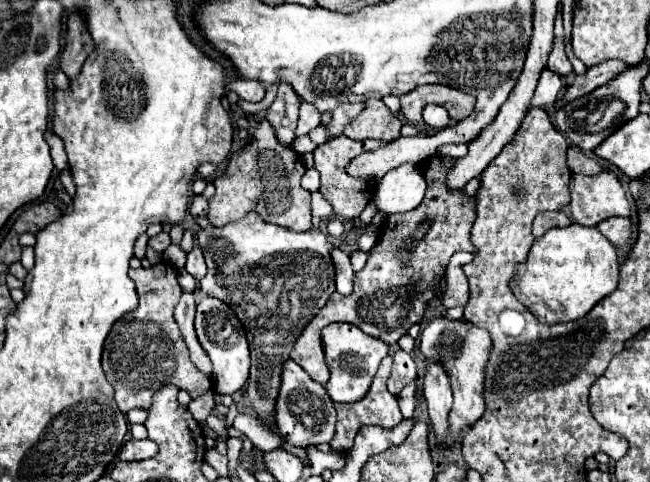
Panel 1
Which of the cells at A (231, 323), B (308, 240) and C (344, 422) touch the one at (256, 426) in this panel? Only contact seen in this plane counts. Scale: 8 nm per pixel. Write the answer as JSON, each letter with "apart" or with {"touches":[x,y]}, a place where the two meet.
{"A":"apart","B":{"touches":[262,421]},"C":"apart"}

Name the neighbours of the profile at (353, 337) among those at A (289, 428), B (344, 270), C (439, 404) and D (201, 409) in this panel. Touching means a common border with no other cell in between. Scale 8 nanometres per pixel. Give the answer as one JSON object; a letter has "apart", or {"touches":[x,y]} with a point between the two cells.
{"A":{"touches":[328,395]},"B":"apart","C":"apart","D":"apart"}

